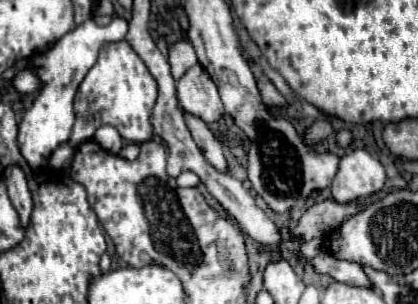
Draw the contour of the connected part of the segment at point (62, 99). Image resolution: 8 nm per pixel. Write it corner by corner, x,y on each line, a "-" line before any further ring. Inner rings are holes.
90,16
80,26
76,26
72,32
64,34
50,50
46,50
44,54
34,54
29,58
29,61
34,61
34,66
31,63
27,67
34,69
43,84
34,104
22,116
22,122
20,122
20,128
18,128
18,148
20,148
20,154
24,156
24,160
28,162
28,166
32,170
46,166
50,154
60,144
68,142
72,126
74,126
72,100
74,100
74,94
84,80
84,76
88,74
88,70
96,64
98,48
104,42
124,40
126,32
128,32
128,22
120,16
114,16
112,22
104,28
96,26
94,18

